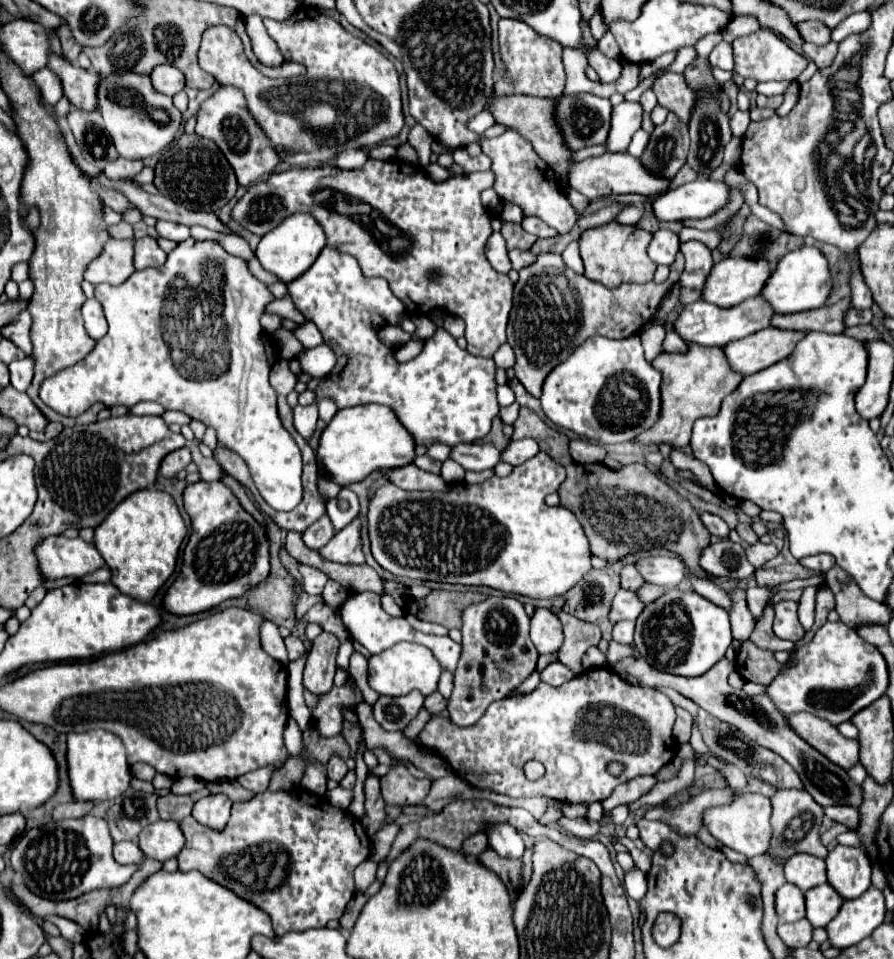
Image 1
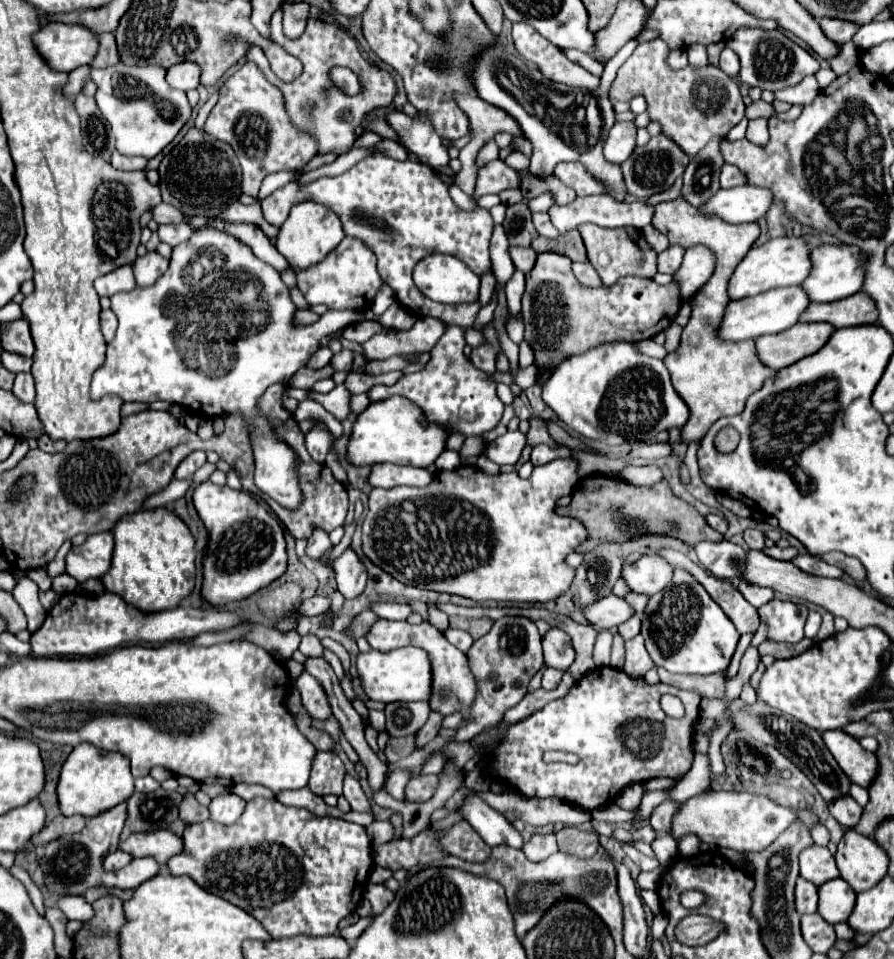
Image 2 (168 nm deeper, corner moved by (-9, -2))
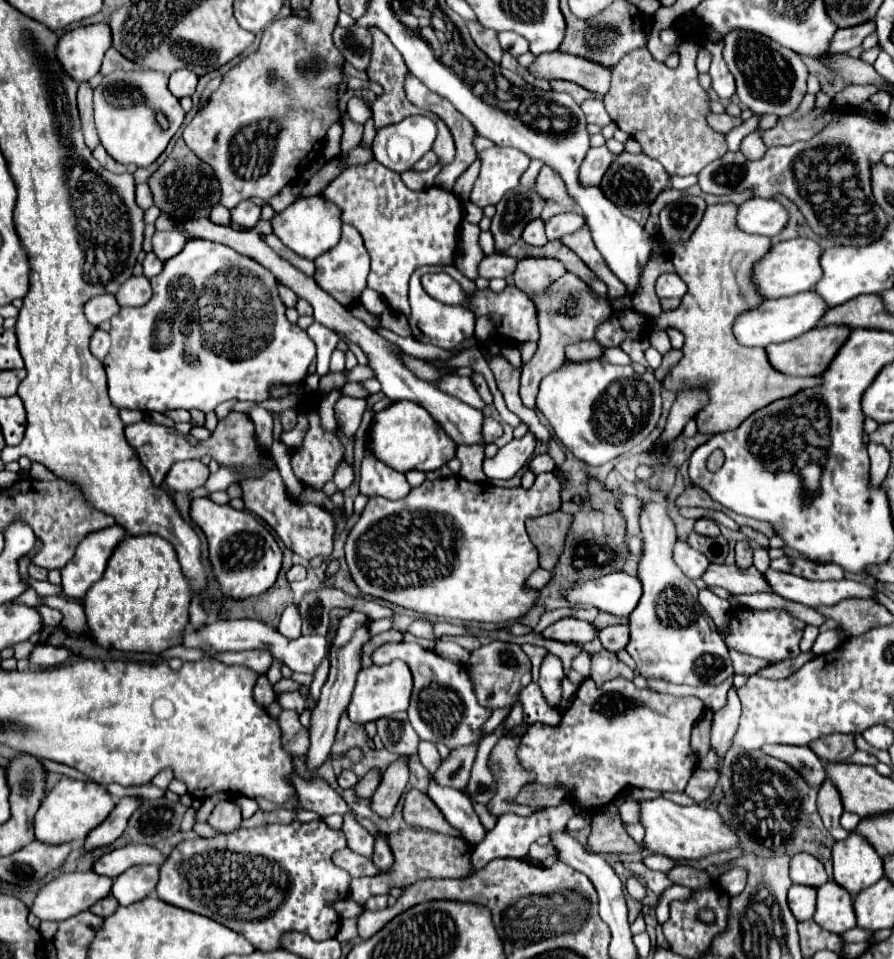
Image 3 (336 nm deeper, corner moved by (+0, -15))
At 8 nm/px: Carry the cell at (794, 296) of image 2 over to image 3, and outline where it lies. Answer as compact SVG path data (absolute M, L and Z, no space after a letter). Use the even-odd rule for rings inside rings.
M805 291L805 293L797 293L793 297L763 301L761 305L753 307L751 311L741 313L735 319L733 335L745 347L767 347L771 343L789 341L789 339L795 339L795 337L803 335L805 331L813 329L827 309L829 307L825 305L825 301L815 291Z

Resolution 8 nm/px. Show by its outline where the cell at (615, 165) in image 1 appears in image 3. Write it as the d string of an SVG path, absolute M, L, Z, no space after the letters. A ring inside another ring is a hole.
M541 167L539 177L537 177L537 191L545 199L555 201L561 207L573 207L575 205L571 195L565 191L565 183L563 183L561 175L557 175L557 171L553 171L551 167Z

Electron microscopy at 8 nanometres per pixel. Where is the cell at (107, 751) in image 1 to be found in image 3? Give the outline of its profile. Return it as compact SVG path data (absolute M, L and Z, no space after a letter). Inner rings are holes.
M63 777L43 799L35 815L35 837L43 843L65 843L73 839L85 839L85 835L95 829L115 807L109 791L93 781L79 781Z

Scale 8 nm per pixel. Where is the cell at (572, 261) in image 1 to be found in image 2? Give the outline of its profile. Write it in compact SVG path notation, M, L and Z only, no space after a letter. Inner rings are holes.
M574 262L574 264L572 264L572 272L574 272L578 284L584 286L584 288L598 288L598 286L602 286L600 276L598 276L596 270L592 268L592 264L588 264L588 262L586 262L586 264Z

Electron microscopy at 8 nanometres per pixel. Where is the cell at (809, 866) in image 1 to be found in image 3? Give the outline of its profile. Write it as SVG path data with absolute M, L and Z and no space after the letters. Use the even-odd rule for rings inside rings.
M797 853L791 857L791 881L807 887L821 887L829 881L823 865L809 853Z

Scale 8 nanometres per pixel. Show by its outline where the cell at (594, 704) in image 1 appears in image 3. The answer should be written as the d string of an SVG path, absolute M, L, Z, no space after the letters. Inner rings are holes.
M585 679L571 707L563 713L557 727L535 723L521 737L517 759L525 771L535 771L535 781L545 787L563 787L577 799L583 811L595 813L615 801L629 787L645 787L653 791L685 791L685 785L695 769L697 757L689 747L691 729L701 715L703 703L697 697L673 697L649 689L637 689L629 679L613 679L601 687L593 679Z

